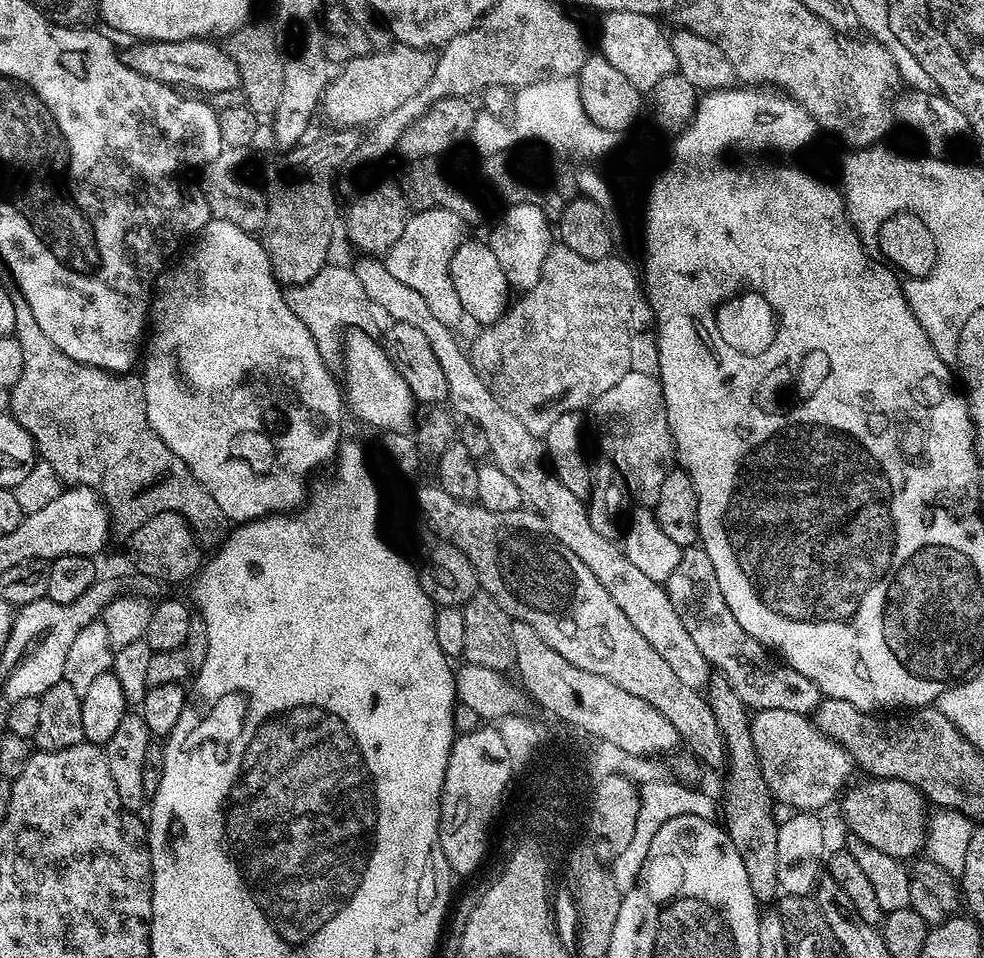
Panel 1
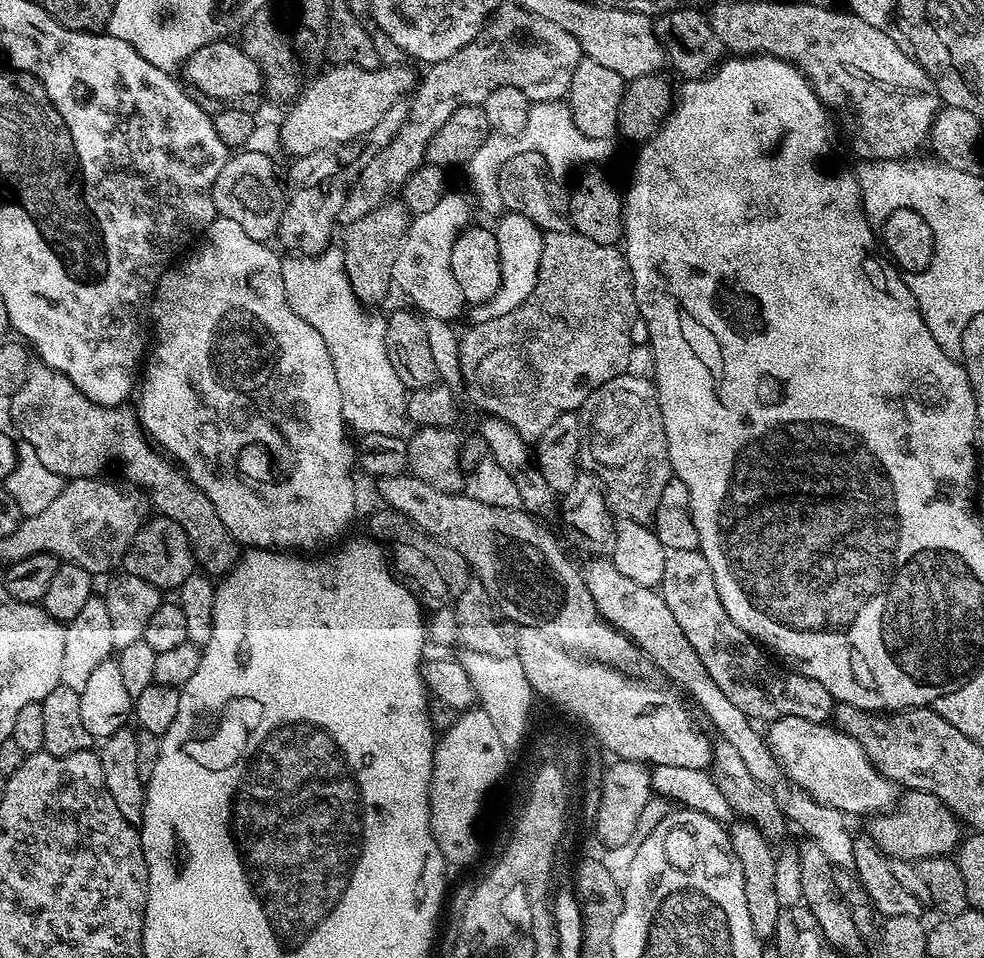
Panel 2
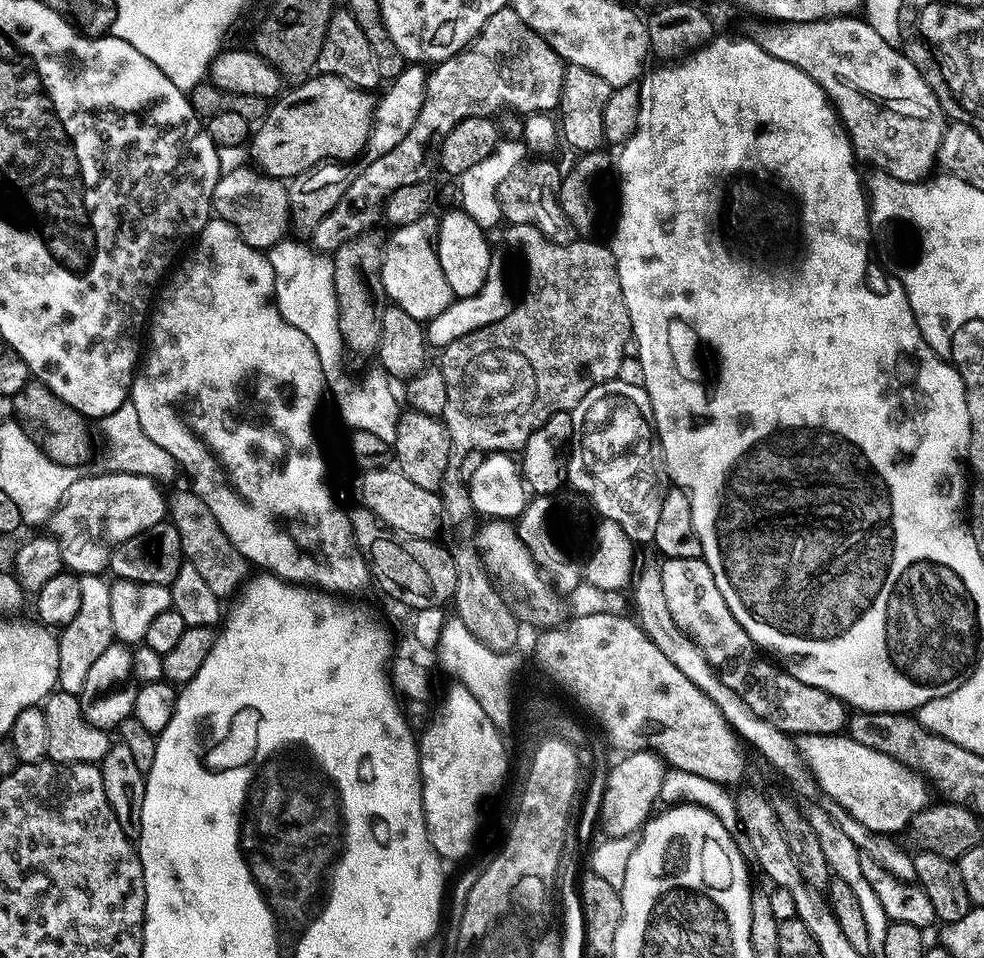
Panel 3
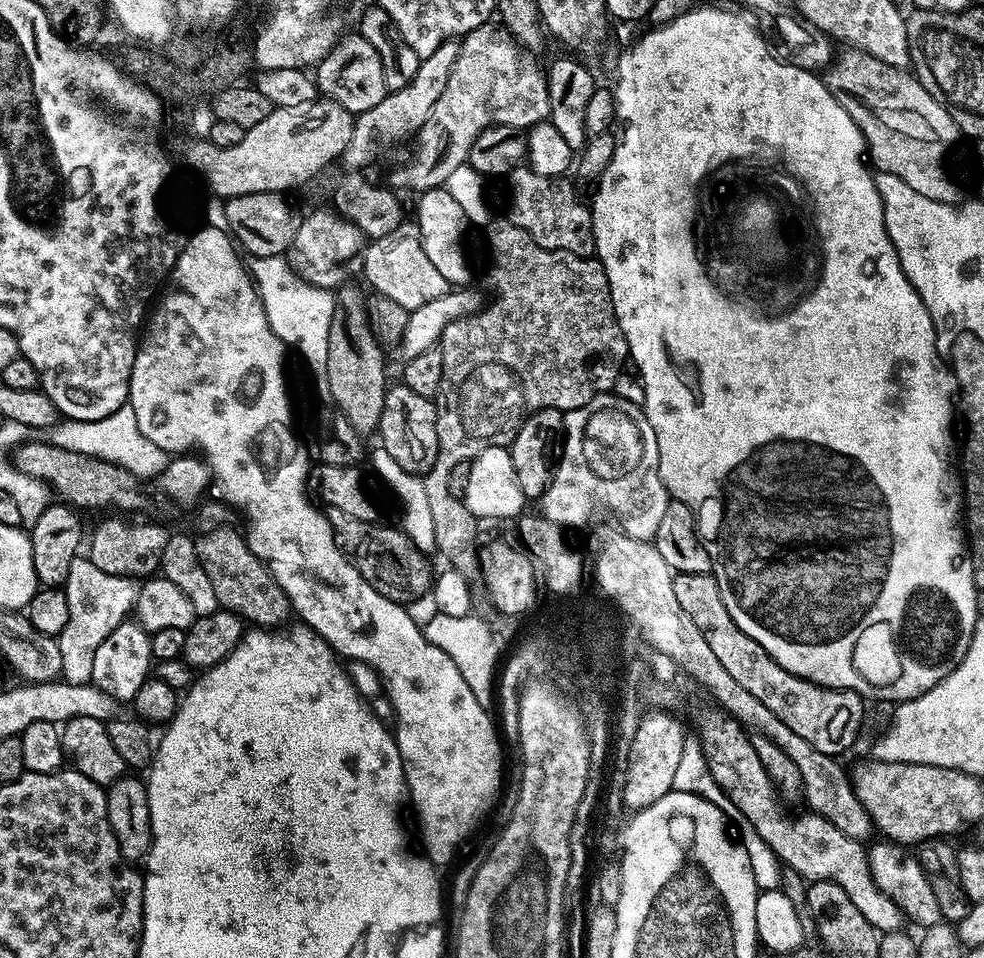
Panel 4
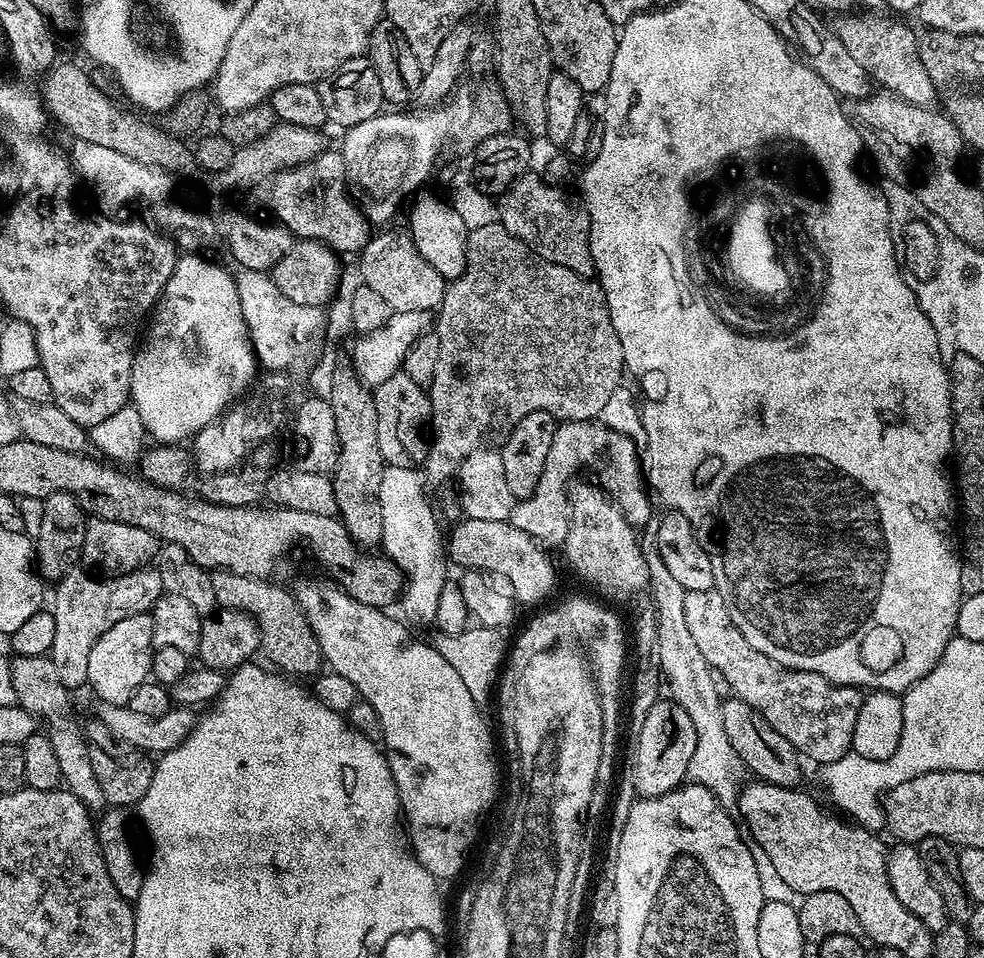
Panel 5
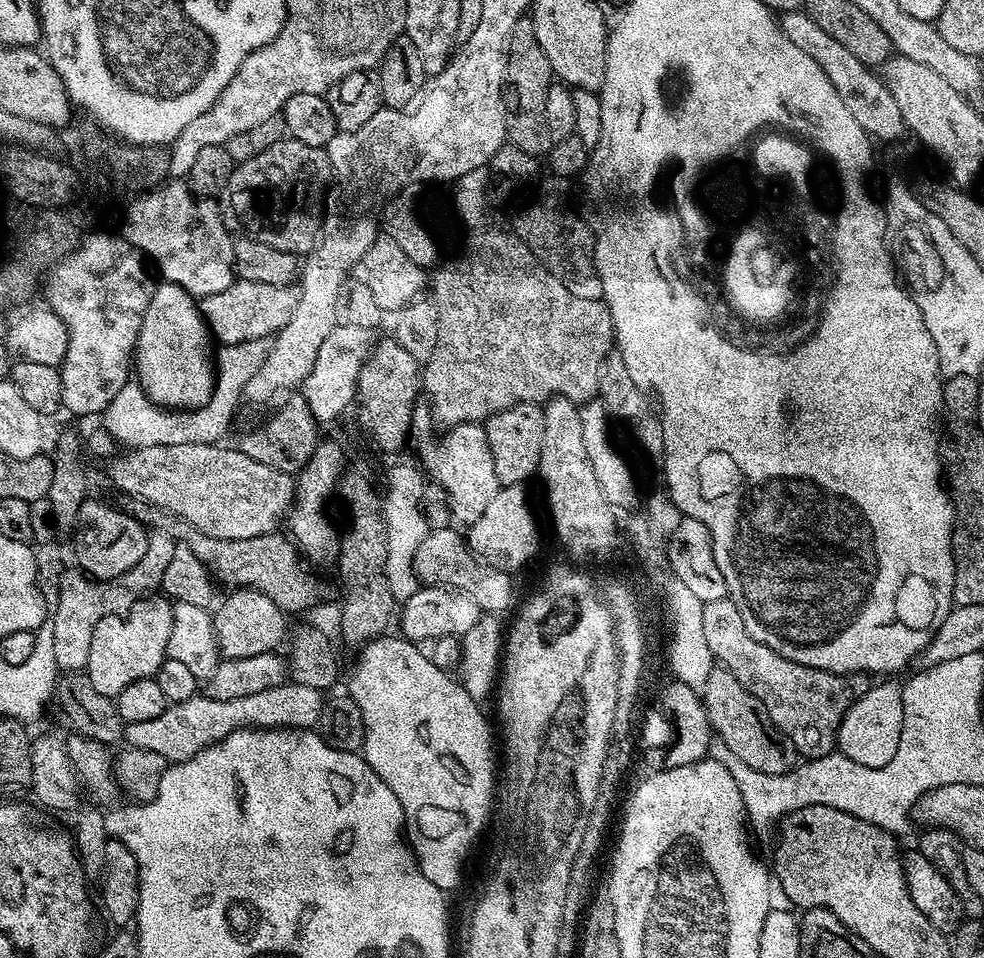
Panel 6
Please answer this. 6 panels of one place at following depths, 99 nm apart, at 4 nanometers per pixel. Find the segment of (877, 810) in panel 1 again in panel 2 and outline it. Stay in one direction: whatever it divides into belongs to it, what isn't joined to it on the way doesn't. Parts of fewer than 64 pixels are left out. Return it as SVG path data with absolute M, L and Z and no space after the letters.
M908 790L899 797L894 810L871 817L867 835L885 856L896 860L917 861L931 856L946 856L957 851L961 843L961 821L941 800L929 792Z

